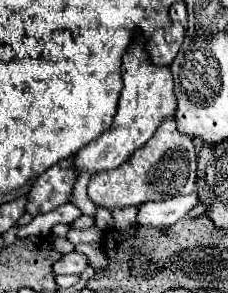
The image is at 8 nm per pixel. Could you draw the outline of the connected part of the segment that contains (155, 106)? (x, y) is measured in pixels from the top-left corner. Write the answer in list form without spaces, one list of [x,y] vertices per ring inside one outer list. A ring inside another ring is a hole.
[[[138,37],[122,61],[122,79],[124,89],[118,101],[118,111],[114,115],[112,127],[104,131],[98,139],[88,143],[84,149],[80,149],[74,155],[74,171],[80,173],[100,173],[120,167],[124,161],[132,157],[134,151],[146,145],[146,141],[154,135],[158,125],[170,117],[176,111],[176,97],[174,97],[174,81],[168,67],[152,65],[148,59],[148,53],[144,49],[142,37]]]

